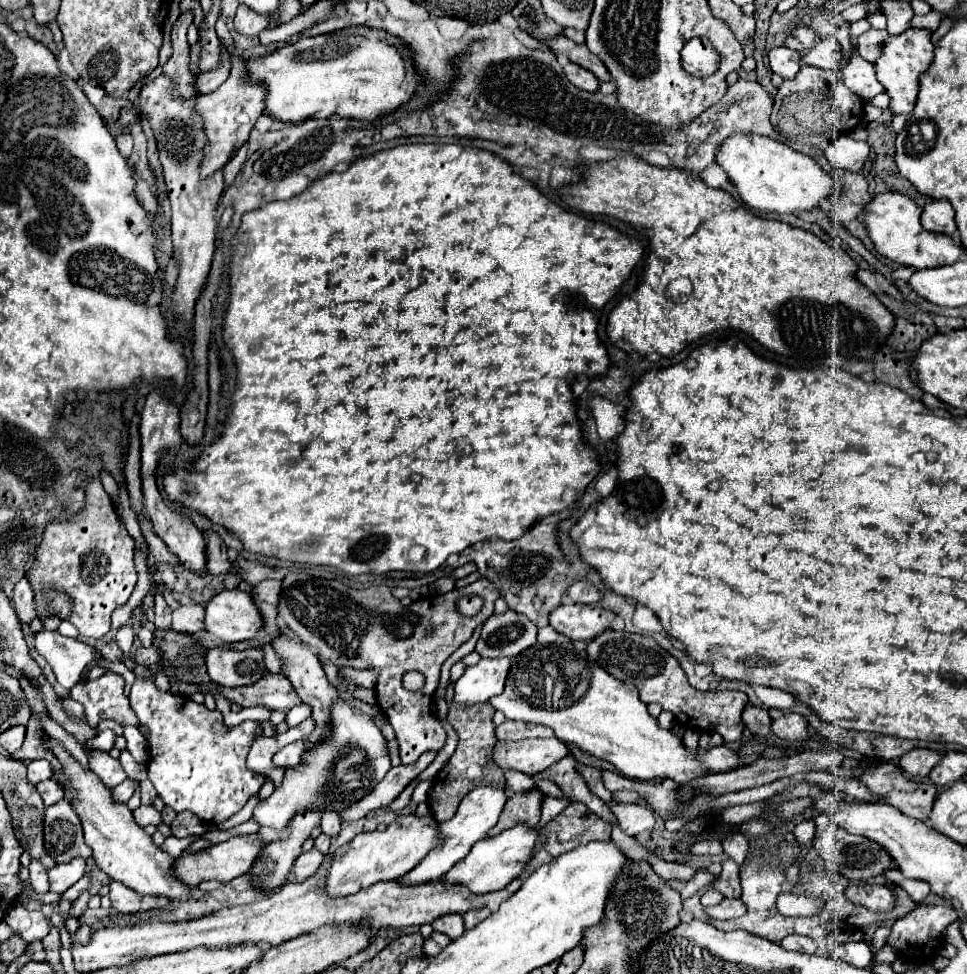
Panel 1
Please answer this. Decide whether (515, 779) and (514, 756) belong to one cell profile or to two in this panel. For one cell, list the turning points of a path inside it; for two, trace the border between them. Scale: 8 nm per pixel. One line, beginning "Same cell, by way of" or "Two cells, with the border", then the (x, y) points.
Two cells, with the border (503, 770), (521, 771), (523, 774), (528, 774), (532, 776)

